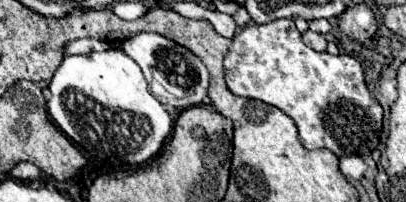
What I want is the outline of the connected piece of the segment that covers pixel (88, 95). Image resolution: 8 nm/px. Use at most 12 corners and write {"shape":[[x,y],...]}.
{"shape":[[120,50],[64,56],[48,114],[88,154],[150,160],[172,118]]}

